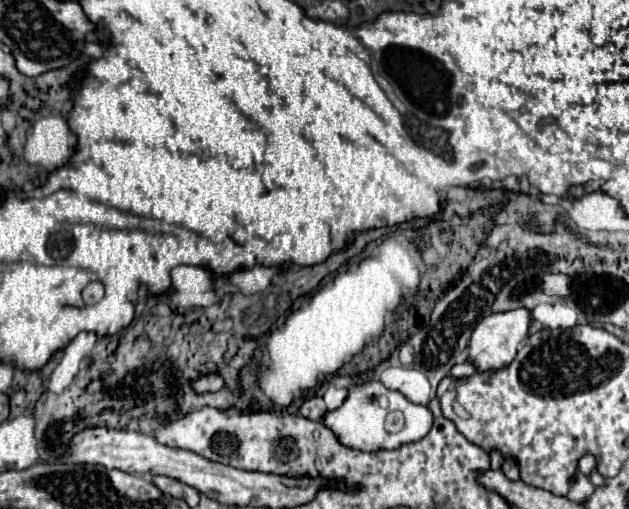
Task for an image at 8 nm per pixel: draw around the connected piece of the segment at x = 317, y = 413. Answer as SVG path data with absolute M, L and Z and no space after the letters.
M318 396L306 400L306 402L300 406L300 414L302 414L304 418L308 418L308 420L322 420L322 418L324 418L324 412L328 412L328 408L326 408L324 400L318 398Z

